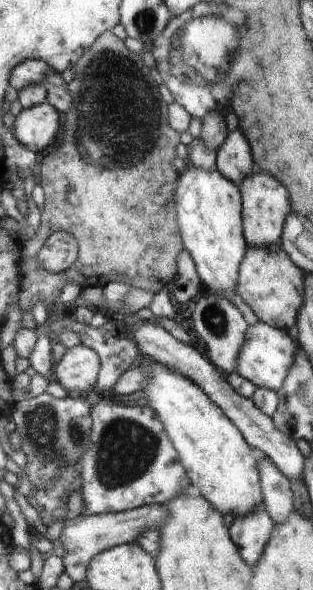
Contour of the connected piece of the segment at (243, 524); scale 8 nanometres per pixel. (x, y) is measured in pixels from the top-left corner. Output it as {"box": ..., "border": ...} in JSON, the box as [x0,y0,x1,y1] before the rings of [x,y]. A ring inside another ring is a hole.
{"box":[229,505,273,565],"border":[[[260,505],[255,512],[245,515],[245,517],[236,516],[229,529],[232,530],[232,540],[239,547],[241,557],[249,565],[259,561],[263,555],[263,549],[273,533],[273,520],[267,513],[265,505]]]}

